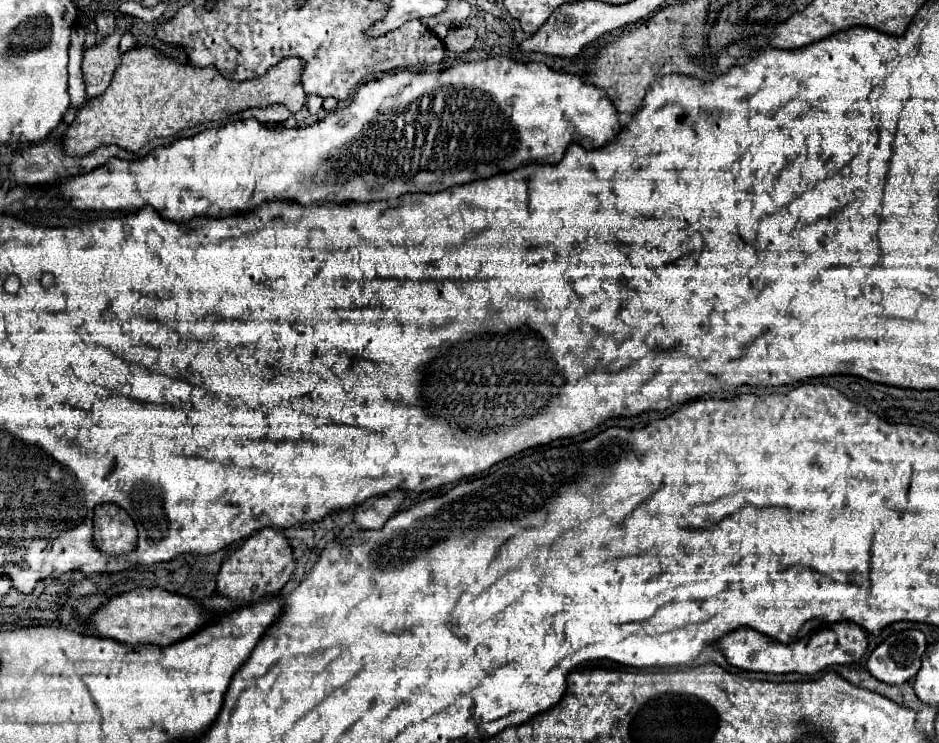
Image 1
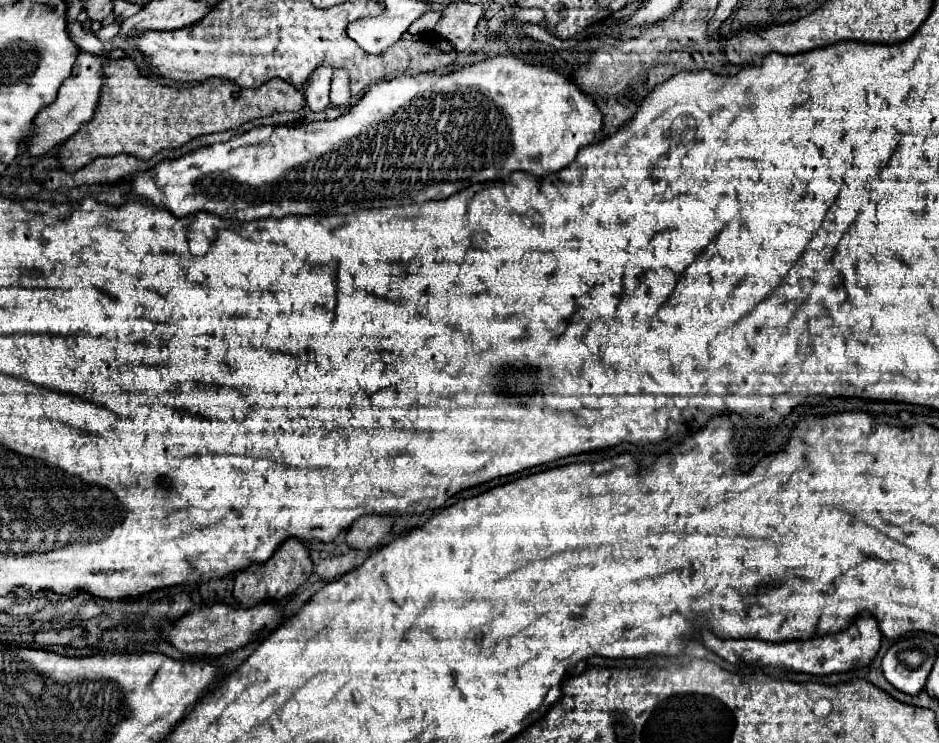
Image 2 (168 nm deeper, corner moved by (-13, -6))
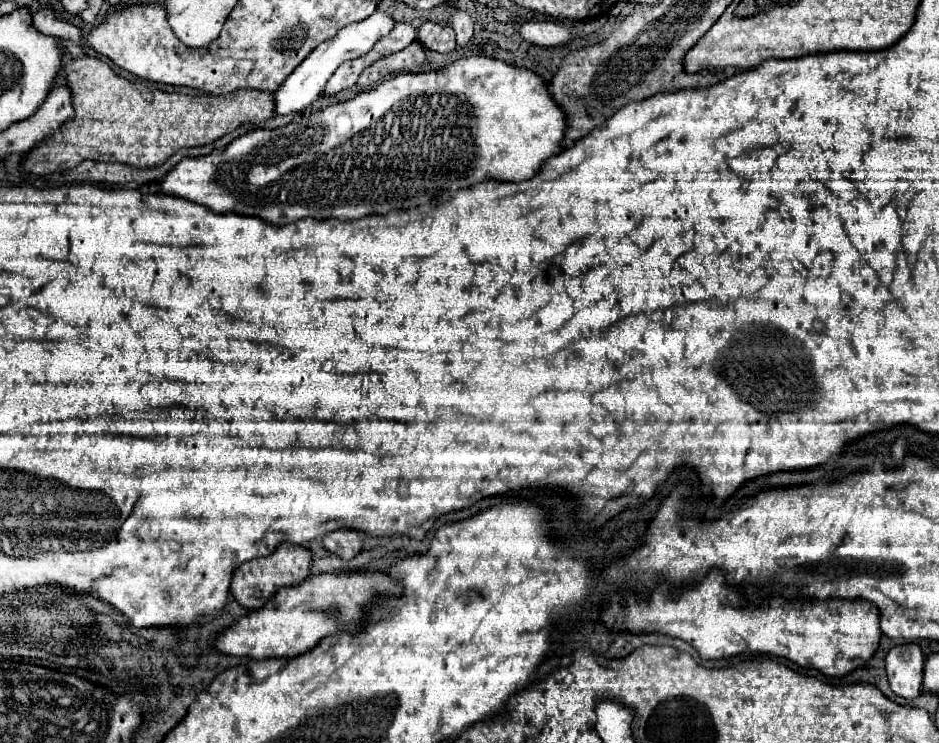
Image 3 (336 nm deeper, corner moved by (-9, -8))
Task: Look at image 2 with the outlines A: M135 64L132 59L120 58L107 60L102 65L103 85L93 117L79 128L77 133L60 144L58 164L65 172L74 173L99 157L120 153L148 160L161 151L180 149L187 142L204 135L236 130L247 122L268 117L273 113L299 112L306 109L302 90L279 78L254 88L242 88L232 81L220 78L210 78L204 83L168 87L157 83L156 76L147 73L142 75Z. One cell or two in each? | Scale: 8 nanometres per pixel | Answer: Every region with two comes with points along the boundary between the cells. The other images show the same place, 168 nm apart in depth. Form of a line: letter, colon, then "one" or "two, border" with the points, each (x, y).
A: one

